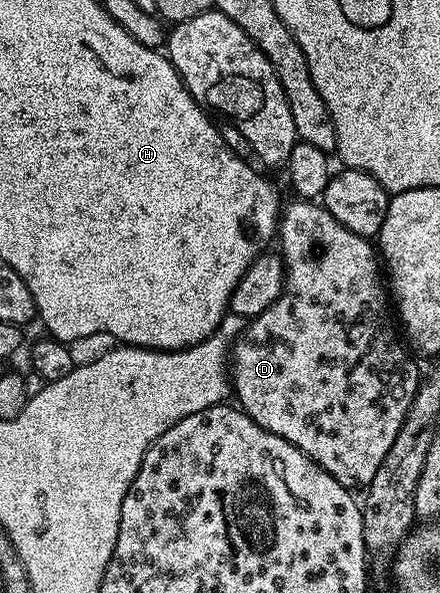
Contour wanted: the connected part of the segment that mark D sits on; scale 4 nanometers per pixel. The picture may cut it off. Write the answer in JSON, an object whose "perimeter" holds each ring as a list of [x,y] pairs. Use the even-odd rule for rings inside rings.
{"perimeter":[[[293,200],[289,205],[287,202],[283,206],[278,226],[278,252],[284,263],[284,289],[278,295],[278,299],[270,303],[266,311],[262,311],[262,315],[247,322],[244,332],[233,345],[230,354],[230,385],[234,390],[234,397],[236,393],[237,399],[240,400],[237,401],[239,408],[243,409],[244,414],[250,419],[254,419],[258,427],[286,439],[286,443],[301,449],[311,461],[318,462],[331,477],[338,479],[338,483],[349,487],[367,487],[374,479],[374,474],[378,472],[378,467],[382,467],[386,451],[394,447],[394,439],[406,419],[406,411],[412,406],[416,388],[422,380],[422,373],[416,370],[415,363],[408,358],[409,350],[394,324],[394,317],[390,312],[390,293],[386,288],[386,277],[382,272],[382,261],[378,256],[377,246],[369,238],[348,230],[324,208],[323,204],[315,200]]]}

